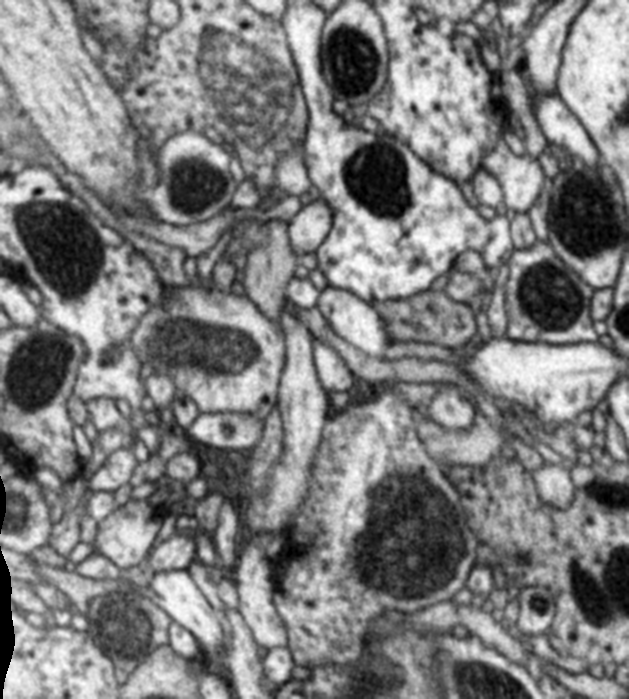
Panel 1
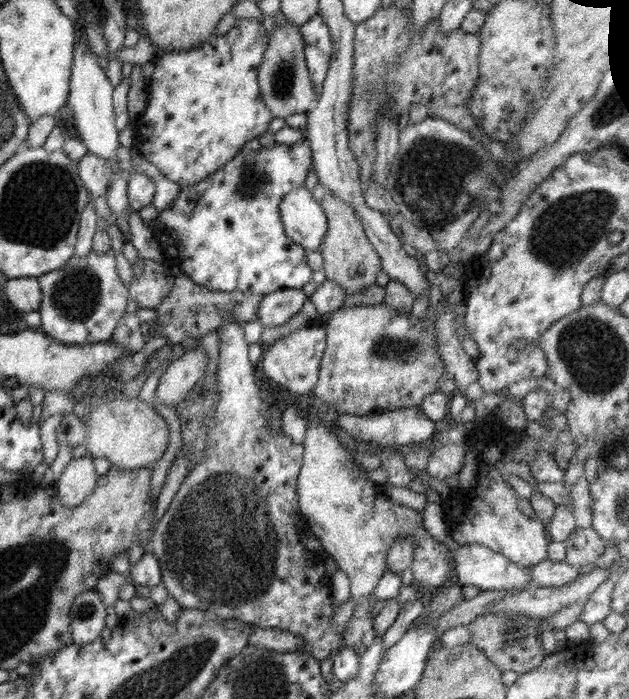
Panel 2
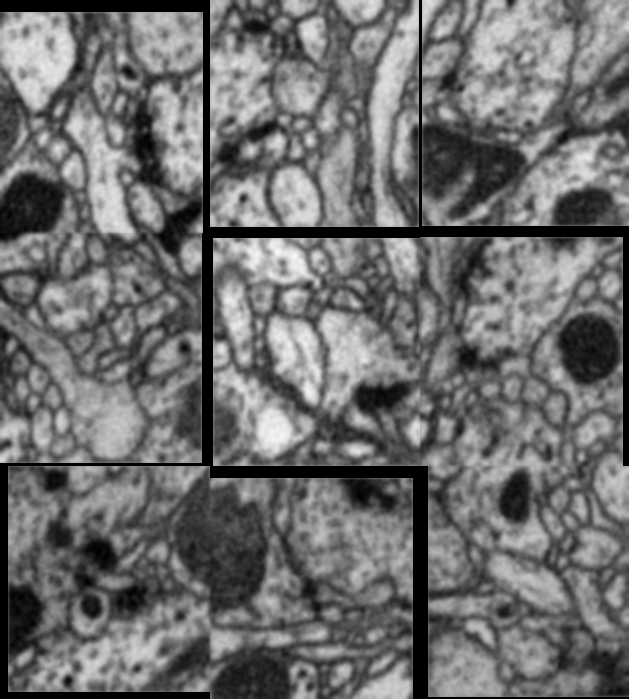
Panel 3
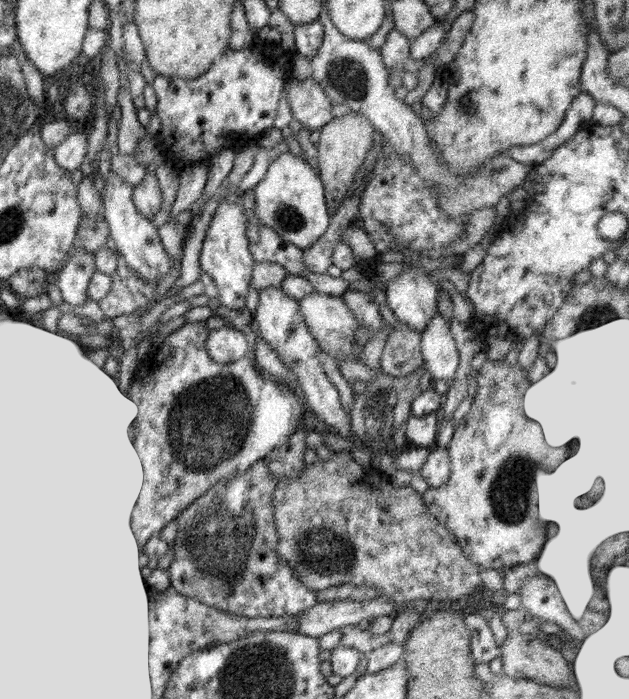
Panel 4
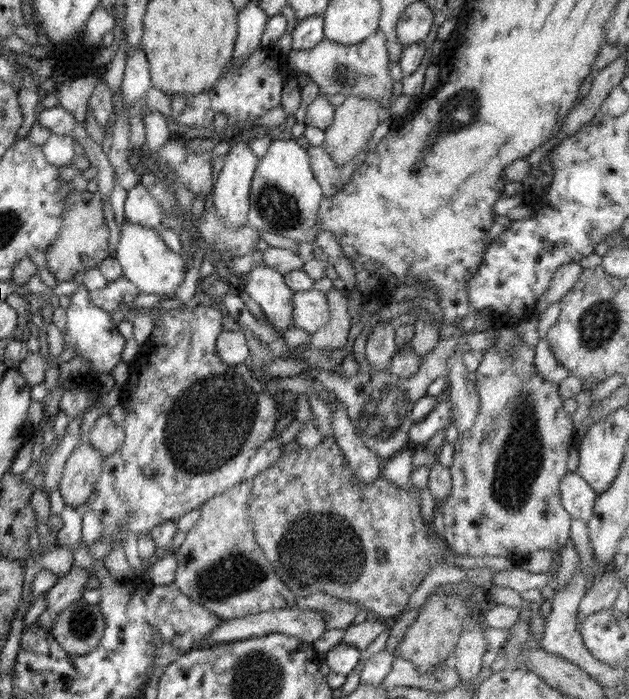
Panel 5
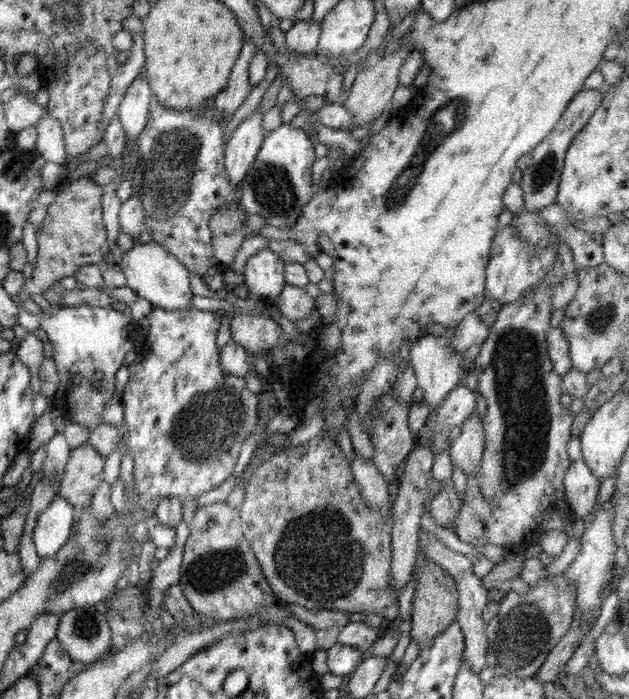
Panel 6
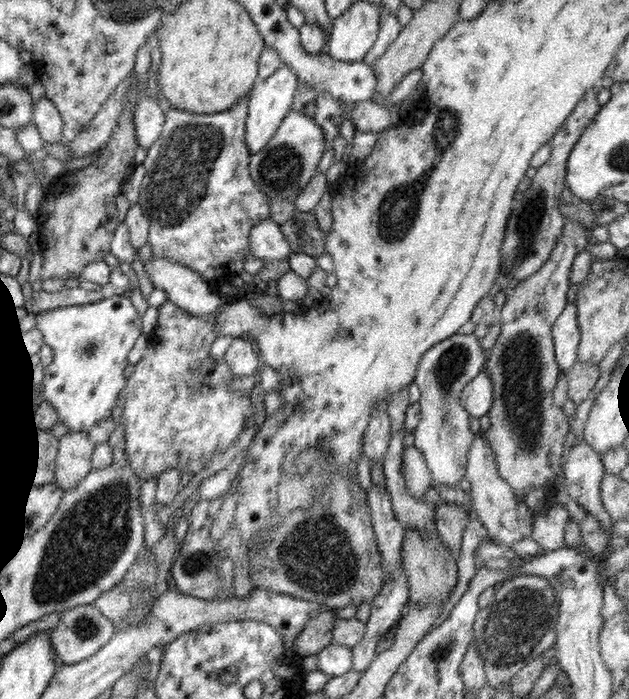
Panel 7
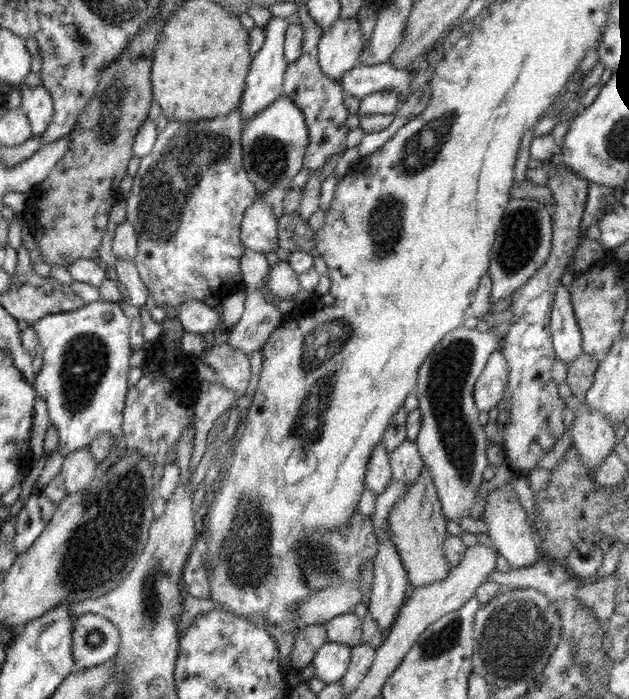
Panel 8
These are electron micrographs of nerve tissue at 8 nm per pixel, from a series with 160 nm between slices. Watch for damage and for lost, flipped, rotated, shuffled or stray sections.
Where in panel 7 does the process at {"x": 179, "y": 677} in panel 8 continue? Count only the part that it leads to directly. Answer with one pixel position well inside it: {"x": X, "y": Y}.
{"x": 187, "y": 686}

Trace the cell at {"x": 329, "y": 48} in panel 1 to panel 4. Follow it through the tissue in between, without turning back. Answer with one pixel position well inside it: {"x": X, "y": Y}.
{"x": 310, "y": 104}

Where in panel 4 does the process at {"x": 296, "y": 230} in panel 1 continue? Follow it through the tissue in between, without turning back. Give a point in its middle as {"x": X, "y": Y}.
{"x": 291, "y": 198}

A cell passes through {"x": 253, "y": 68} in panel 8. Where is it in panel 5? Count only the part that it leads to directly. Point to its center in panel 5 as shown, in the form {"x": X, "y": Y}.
{"x": 231, "y": 202}

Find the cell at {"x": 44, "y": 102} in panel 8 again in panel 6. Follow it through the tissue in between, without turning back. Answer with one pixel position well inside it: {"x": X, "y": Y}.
{"x": 51, "y": 146}

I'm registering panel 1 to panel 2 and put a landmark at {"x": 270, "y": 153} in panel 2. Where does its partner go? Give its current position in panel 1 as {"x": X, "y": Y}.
{"x": 357, "y": 144}

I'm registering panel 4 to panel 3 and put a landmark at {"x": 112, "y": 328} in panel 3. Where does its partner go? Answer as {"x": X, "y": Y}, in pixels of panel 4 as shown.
{"x": 120, "y": 331}

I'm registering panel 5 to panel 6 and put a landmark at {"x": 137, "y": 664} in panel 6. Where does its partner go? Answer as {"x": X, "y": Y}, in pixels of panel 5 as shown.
{"x": 137, "y": 664}

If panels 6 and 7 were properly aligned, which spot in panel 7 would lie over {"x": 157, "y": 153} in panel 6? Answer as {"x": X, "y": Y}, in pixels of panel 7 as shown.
{"x": 167, "y": 151}

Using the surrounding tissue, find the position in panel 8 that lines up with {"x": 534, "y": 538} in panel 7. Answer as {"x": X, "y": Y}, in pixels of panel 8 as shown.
{"x": 537, "y": 544}

